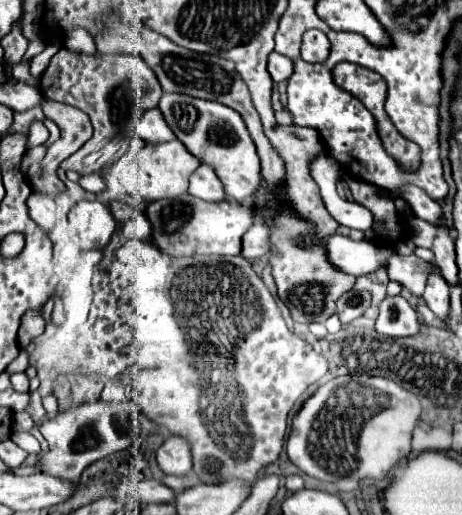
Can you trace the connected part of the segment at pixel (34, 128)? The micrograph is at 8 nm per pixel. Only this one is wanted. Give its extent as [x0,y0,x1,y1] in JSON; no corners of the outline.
[26,120,48,148]

